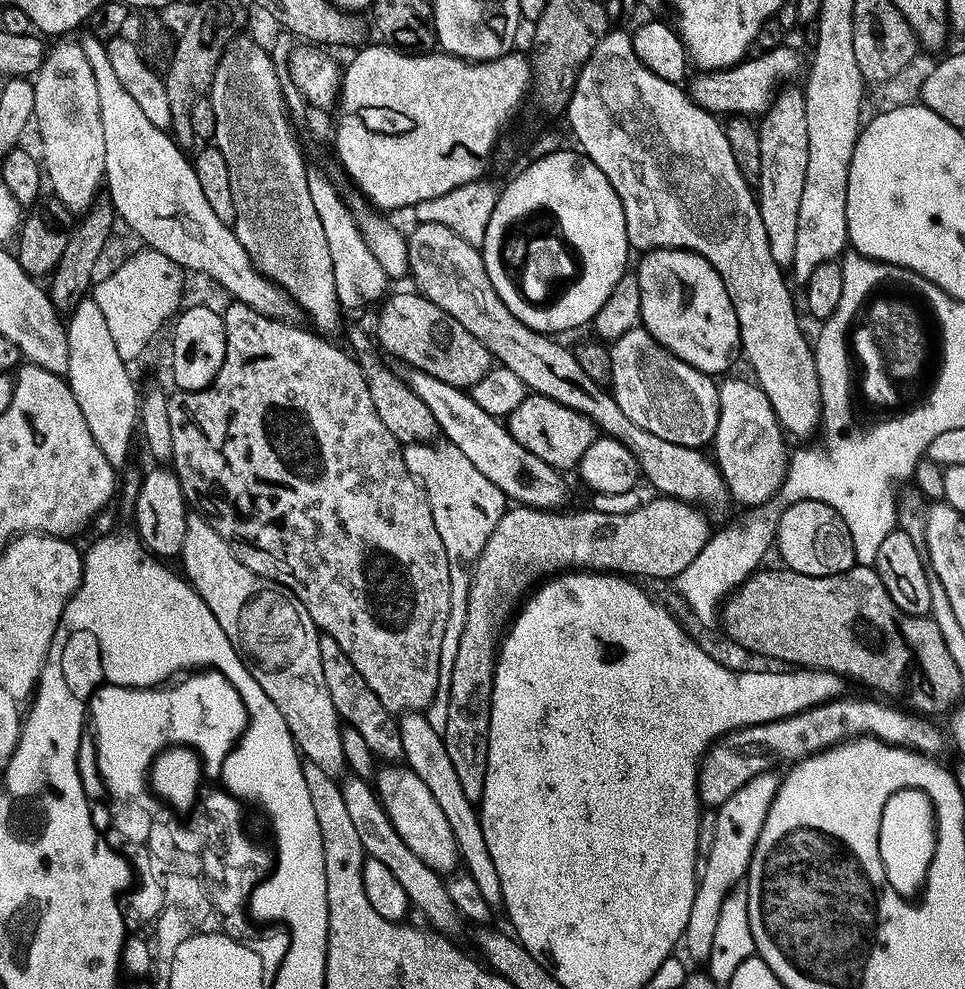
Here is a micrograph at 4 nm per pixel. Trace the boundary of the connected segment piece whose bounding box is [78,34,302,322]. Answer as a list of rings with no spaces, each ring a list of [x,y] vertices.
[[[91,34],[79,37],[78,42],[94,70],[94,82],[98,86],[98,106],[106,142],[106,195],[112,199],[117,217],[123,223],[125,220],[145,240],[143,243],[147,247],[166,254],[166,258],[189,273],[201,272],[217,280],[232,295],[233,301],[275,320],[299,321],[302,313],[290,293],[252,265],[250,254],[242,250],[235,232],[210,210],[193,161],[172,136],[165,129],[154,126],[154,122],[142,114],[138,102],[126,94],[126,86],[118,82],[114,66],[110,66],[107,43]]]

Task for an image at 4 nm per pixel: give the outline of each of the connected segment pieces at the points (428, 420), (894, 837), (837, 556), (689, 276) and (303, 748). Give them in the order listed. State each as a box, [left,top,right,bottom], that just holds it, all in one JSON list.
[[345,326,439,444],[879,788,938,896],[775,500,857,576],[634,248,740,374],[228,574,346,778]]

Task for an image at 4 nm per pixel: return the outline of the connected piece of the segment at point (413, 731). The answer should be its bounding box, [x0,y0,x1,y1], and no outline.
[398,712,504,910]

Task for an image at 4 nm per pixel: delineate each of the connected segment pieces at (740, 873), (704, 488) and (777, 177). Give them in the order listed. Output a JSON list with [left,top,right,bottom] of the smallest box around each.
[[682,771,780,963],[406,220,730,513],[754,86,808,270]]

